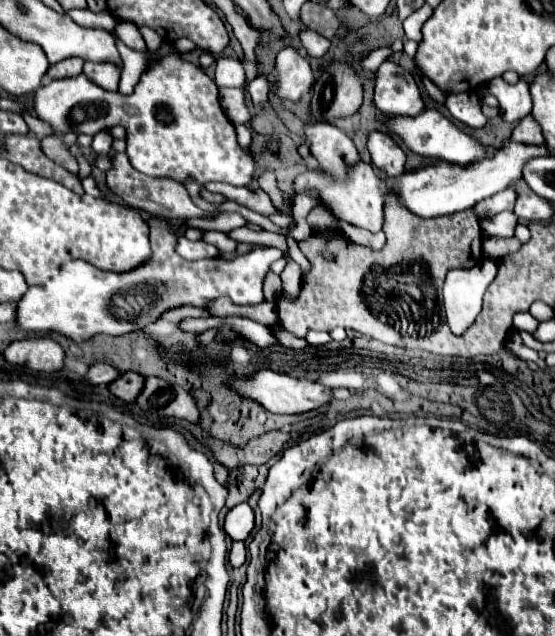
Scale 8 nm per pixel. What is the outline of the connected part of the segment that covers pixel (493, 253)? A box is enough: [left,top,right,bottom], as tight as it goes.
[483,237,521,261]

